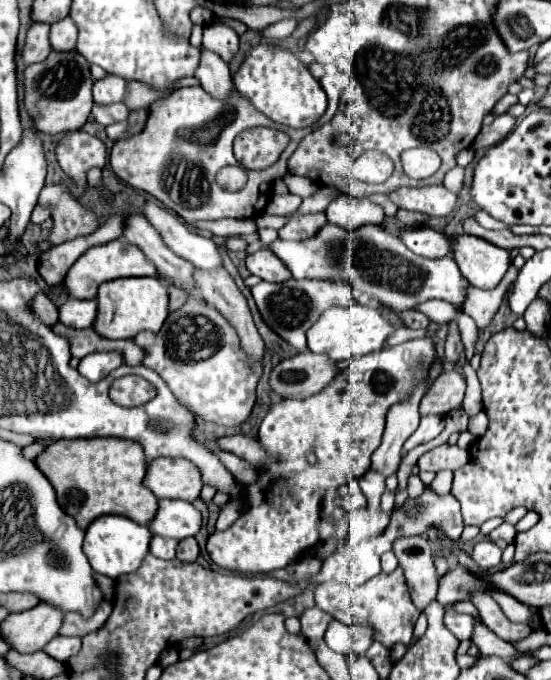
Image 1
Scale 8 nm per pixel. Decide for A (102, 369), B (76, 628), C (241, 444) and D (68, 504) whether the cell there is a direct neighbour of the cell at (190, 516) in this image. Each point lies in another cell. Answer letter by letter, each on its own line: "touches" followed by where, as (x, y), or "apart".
A: apart
B: apart
C: apart
D: touches (155, 512)

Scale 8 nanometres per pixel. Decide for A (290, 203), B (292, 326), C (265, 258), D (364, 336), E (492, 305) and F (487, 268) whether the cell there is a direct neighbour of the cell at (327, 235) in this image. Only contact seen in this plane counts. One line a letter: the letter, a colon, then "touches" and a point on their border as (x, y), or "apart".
A: apart
B: touches (331, 281)
C: touches (280, 261)
D: touches (367, 304)
E: touches (466, 297)
F: touches (459, 269)

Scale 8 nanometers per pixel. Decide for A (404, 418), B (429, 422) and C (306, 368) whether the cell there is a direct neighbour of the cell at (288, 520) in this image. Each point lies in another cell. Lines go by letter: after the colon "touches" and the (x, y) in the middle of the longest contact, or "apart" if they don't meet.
A: touches (385, 418)
B: apart
C: touches (313, 394)

